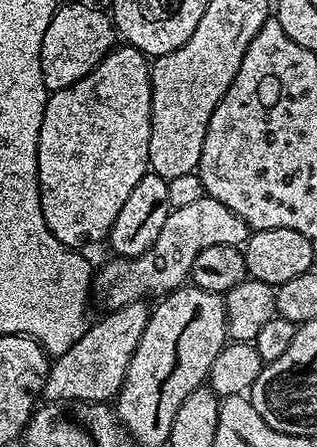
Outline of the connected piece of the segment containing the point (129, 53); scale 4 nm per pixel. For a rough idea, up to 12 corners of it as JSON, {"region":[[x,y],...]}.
{"region":[[150,57],[52,93],[37,147],[55,238],[97,244],[150,171]]}

